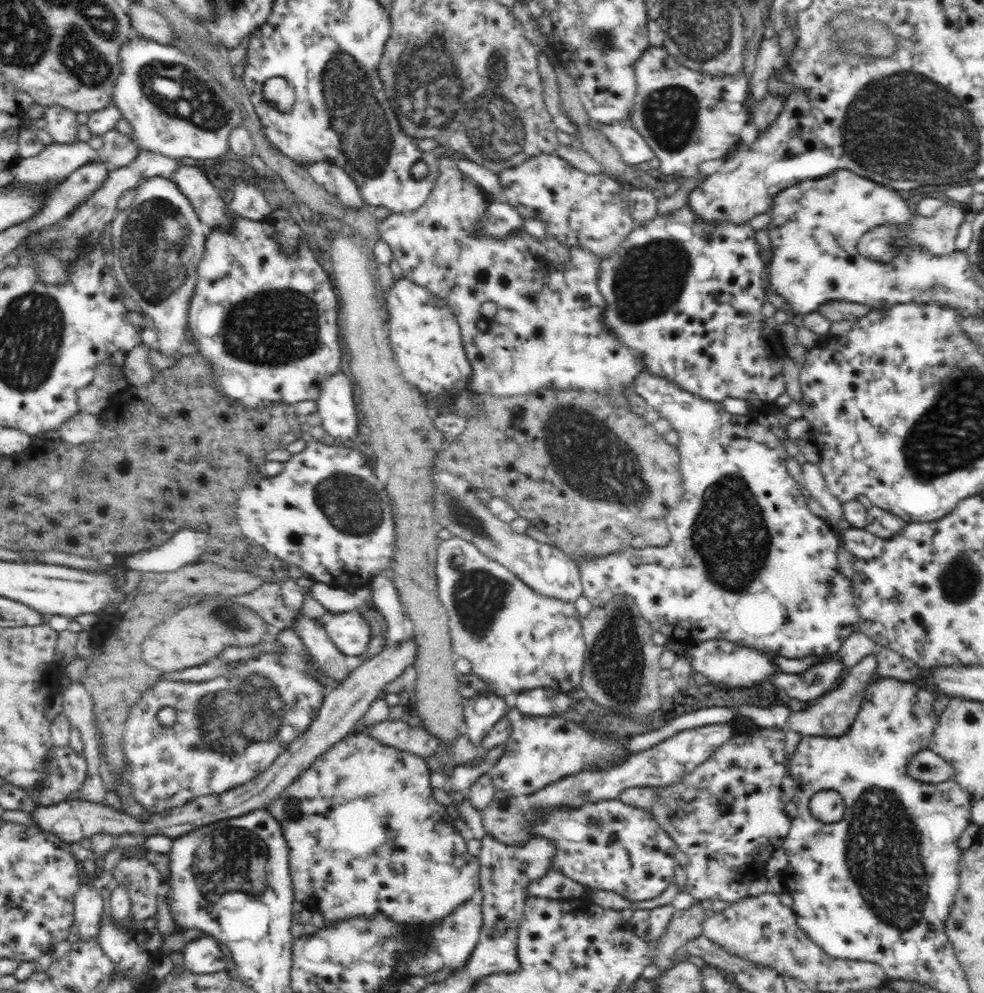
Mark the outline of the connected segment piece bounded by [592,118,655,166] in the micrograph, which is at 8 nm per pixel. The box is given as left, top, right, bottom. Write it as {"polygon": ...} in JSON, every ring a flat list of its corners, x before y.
{"polygon":[[630,118,614,124,602,124,596,121,592,125,617,147,623,161,629,166,650,162,655,158,645,138,632,126]]}

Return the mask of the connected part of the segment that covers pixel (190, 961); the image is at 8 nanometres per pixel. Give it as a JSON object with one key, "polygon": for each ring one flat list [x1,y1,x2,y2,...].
{"polygon":[[202,935,186,944,182,950,185,968,193,974,226,971,226,956,210,935]]}

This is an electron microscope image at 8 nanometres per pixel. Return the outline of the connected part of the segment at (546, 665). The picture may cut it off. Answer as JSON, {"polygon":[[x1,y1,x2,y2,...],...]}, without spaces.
{"polygon":[[463,538,441,540,436,562,438,597,448,611,449,637,453,652,470,661,471,672,486,682,488,690,504,698,508,694,518,694,538,687,550,687,563,693,580,688,586,643,582,619,574,603,534,592,508,568,484,556,478,548]]}

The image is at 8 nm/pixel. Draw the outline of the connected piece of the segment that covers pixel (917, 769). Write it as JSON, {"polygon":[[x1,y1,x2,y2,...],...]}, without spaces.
{"polygon":[[928,748,917,752,908,766,908,776,924,784,938,784,951,780,952,765]]}

